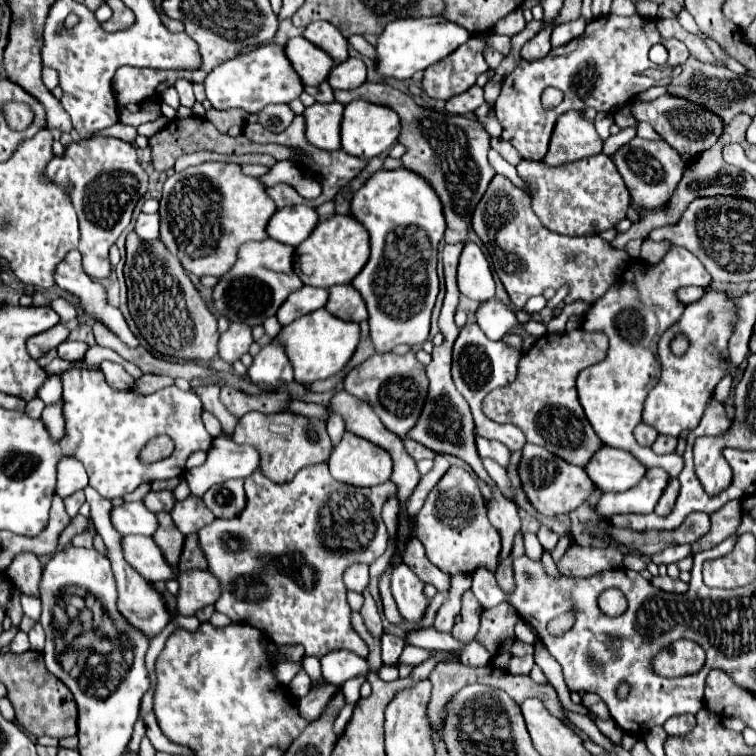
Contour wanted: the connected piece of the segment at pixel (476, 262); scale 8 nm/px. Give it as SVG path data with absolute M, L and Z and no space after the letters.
M466 241L464 251L460 255L458 287L460 293L478 303L494 299L495 296L495 282L490 273L490 265L482 249L472 241Z

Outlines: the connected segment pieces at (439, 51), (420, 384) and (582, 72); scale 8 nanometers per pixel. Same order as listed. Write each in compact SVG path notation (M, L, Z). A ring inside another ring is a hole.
M418 17L418 19L396 19L384 27L384 31L378 35L378 41L374 45L376 59L374 69L382 77L392 77L398 81L410 79L416 71L422 71L430 67L432 63L444 59L454 49L464 45L470 39L470 33L464 31L460 25L446 21L444 17Z
M408 351L406 355L374 353L372 357L368 357L364 363L354 367L346 375L344 389L348 393L368 401L372 405L374 413L386 425L386 429L396 433L400 439L406 439L408 431L412 429L412 425L416 425L416 421L424 409L424 401L428 397L428 377L424 373L424 365L416 359L414 351Z
M606 15L606 17L598 17L594 21L588 23L586 31L572 39L568 45L560 47L560 49L552 49L544 59L540 61L522 61L510 75L506 75L506 79L502 81L502 93L496 99L496 117L502 125L502 139L508 141L522 159L530 159L530 161L542 161L546 151L548 151L548 141L554 129L554 123L558 119L558 115L570 111L570 109L580 109L580 107L588 107L590 103L608 103L608 111L618 105L618 103L628 103L630 99L634 101L638 93L656 87L656 85L668 85L668 81L678 75L682 71L682 63L688 59L688 49L682 41L678 39L662 39L658 29L656 29L656 21L648 21L640 15L634 17L618 17L618 15ZM654 43L664 43L664 47L668 49L668 63L666 65L654 65L648 59L648 51ZM546 87L556 87L564 93L564 101L554 107L552 111L544 111L540 105L540 95Z

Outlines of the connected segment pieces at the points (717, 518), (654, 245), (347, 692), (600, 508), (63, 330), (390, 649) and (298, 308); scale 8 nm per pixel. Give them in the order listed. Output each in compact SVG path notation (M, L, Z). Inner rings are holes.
M730 501L720 511L712 513L710 515L710 533L690 545L692 555L696 555L698 551L704 551L704 549L710 549L710 547L718 545L720 541L724 541L726 537L730 537L736 531L736 527L740 525L740 515L742 515L740 501Z
M646 239L642 243L642 251L640 251L640 261L646 265L656 265L662 261L662 257L668 253L668 249L672 247L670 241L652 241Z
M352 677L348 683L342 685L344 689L344 697L346 697L346 703L354 703L360 699L360 687L362 683L366 681L366 677Z
M648 469L636 487L622 493L604 493L596 505L596 513L602 519L608 519L616 513L652 513L666 483L668 473L664 469Z
M58 323L56 327L52 327L52 329L48 329L48 331L40 333L40 335L28 337L26 347L28 347L30 357L40 359L40 357L42 357L42 355L46 355L50 349L58 347L58 345L68 337L68 333L70 333L70 331L68 331L68 327L66 327L66 325L62 325L62 323Z
M382 635L382 661L396 665L404 651L404 641L396 635Z
M302 287L296 293L292 293L278 309L276 319L280 325L288 325L294 319L312 313L320 307L324 307L328 301L328 289L318 289L318 287Z

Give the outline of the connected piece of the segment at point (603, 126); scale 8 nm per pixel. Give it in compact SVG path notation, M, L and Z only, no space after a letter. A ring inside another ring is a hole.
M604 111L596 113L596 131L598 131L598 135L600 135L604 141L610 137L610 127L612 127L612 123L614 123L614 117L611 114L604 113Z

